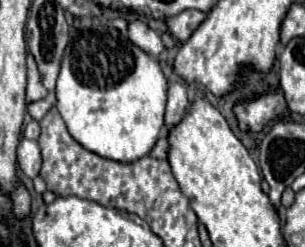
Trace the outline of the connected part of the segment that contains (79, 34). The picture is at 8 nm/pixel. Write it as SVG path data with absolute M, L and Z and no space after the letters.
M75 19L55 93L57 109L71 137L99 157L133 163L149 155L163 129L167 79L159 61L133 45L105 19Z

